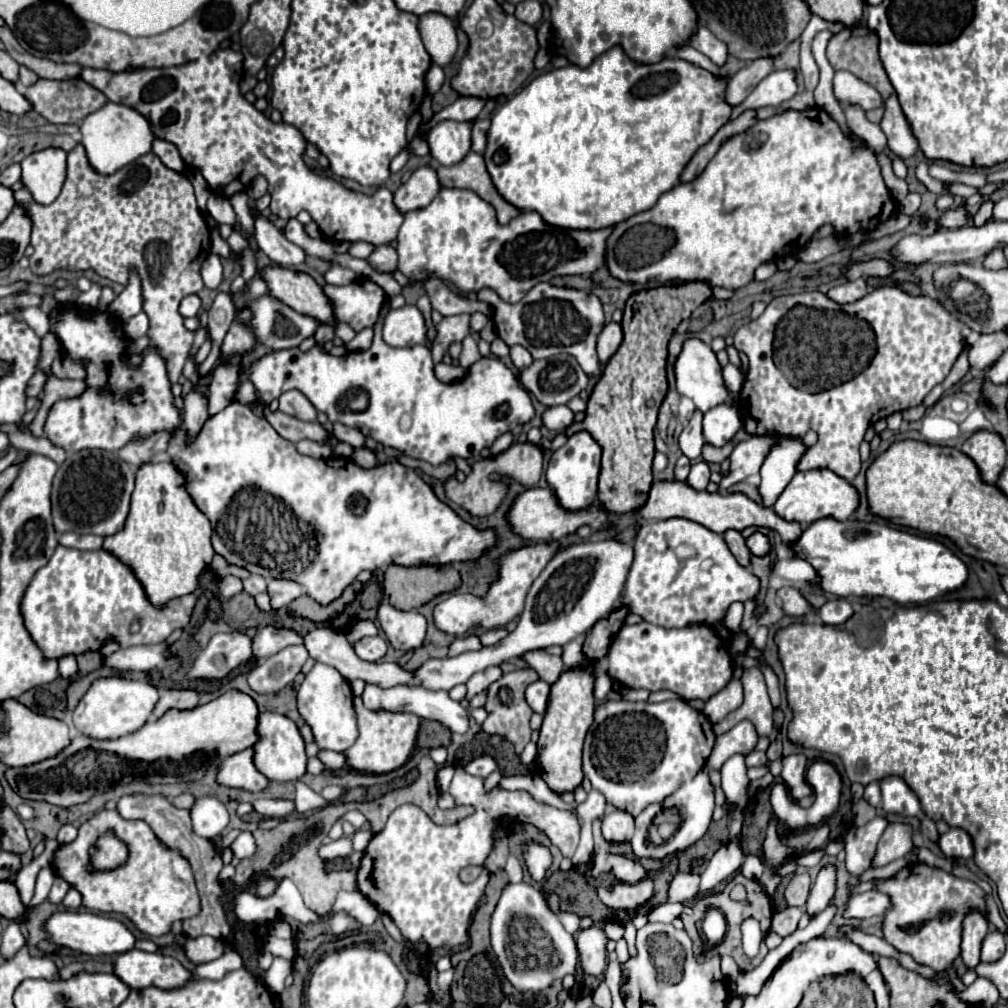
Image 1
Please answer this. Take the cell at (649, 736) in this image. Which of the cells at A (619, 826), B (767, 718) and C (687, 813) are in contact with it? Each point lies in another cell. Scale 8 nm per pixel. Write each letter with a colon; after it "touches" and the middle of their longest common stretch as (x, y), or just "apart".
A: touches (623, 811)
B: touches (713, 731)
C: touches (685, 783)

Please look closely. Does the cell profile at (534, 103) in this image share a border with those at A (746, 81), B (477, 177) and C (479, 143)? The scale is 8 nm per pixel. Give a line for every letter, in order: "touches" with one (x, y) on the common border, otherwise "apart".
A: touches (724, 93)
B: touches (496, 187)
C: touches (486, 137)

